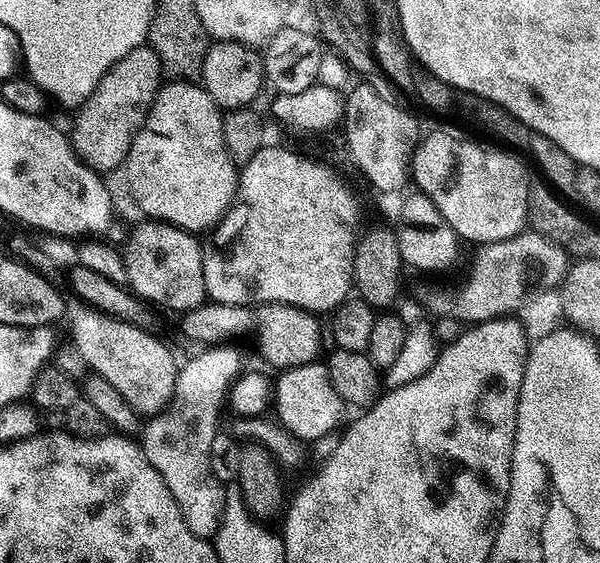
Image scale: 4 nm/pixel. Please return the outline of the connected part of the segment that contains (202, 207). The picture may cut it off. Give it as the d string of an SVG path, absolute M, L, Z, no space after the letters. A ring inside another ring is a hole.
M178 79L162 83L149 108L145 127L139 129L131 142L123 165L124 172L129 192L142 217L159 220L162 224L173 224L194 234L205 234L216 228L237 194L239 168L229 157L223 142L222 109L205 93L200 83Z

